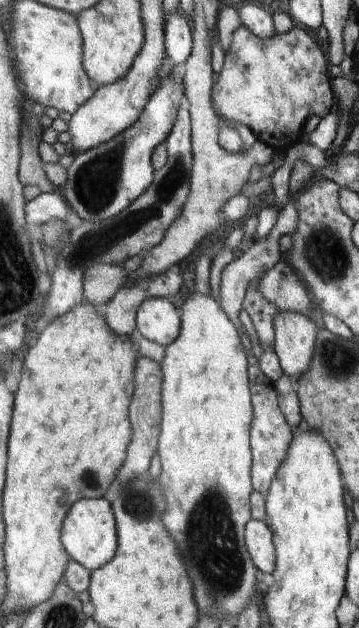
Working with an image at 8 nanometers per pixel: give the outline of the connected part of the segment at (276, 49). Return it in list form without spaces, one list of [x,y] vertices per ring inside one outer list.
[[[243,25],[232,33],[232,41],[229,50],[224,56],[224,64],[222,70],[219,72],[218,82],[214,83],[212,88],[212,106],[214,106],[214,112],[218,116],[220,123],[232,122],[232,124],[244,124],[252,130],[253,134],[257,137],[258,141],[262,141],[265,146],[269,146],[271,149],[286,153],[289,148],[295,147],[300,138],[302,138],[302,128],[304,128],[304,122],[310,118],[310,116],[318,116],[318,118],[324,118],[330,114],[330,108],[332,108],[332,88],[330,88],[330,80],[328,80],[328,72],[326,72],[326,54],[324,50],[320,48],[320,44],[302,28],[292,27],[290,32],[286,34],[276,34],[270,38],[264,38],[254,36],[251,30],[246,29]]]

